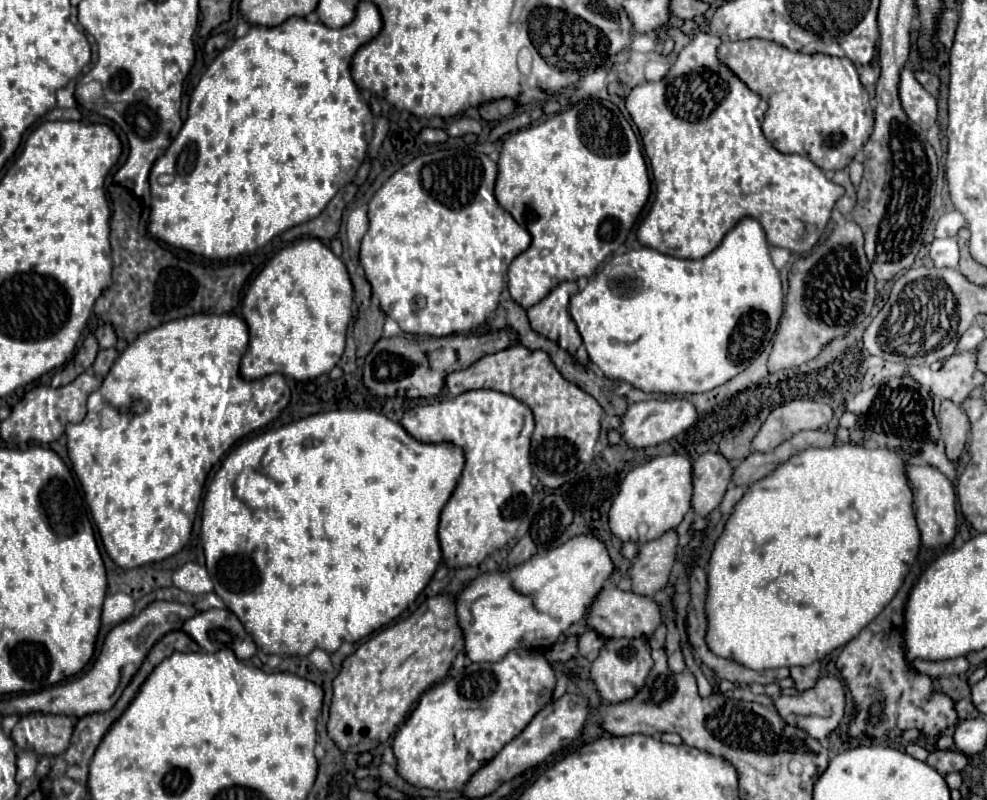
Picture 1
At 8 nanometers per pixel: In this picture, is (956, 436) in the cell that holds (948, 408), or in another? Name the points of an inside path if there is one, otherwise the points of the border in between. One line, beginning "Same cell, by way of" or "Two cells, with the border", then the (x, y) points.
Same cell, by way of (953, 422)

